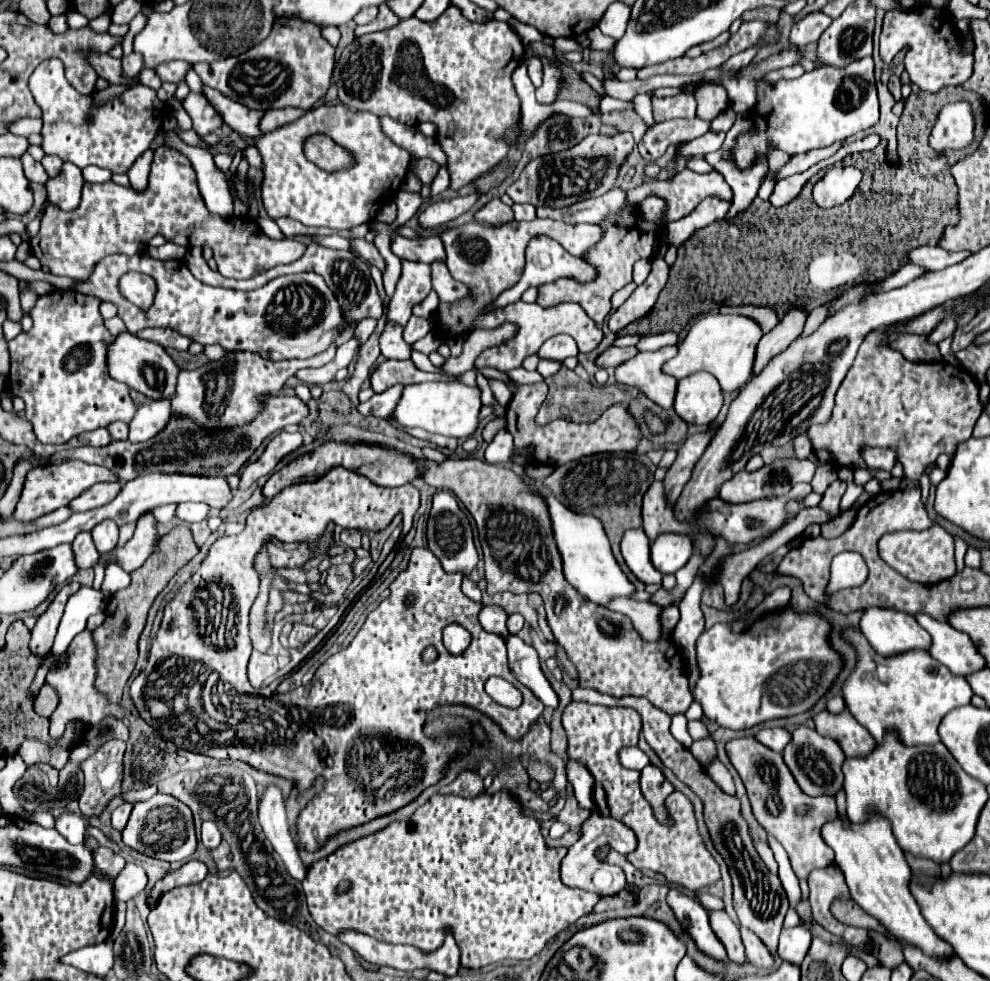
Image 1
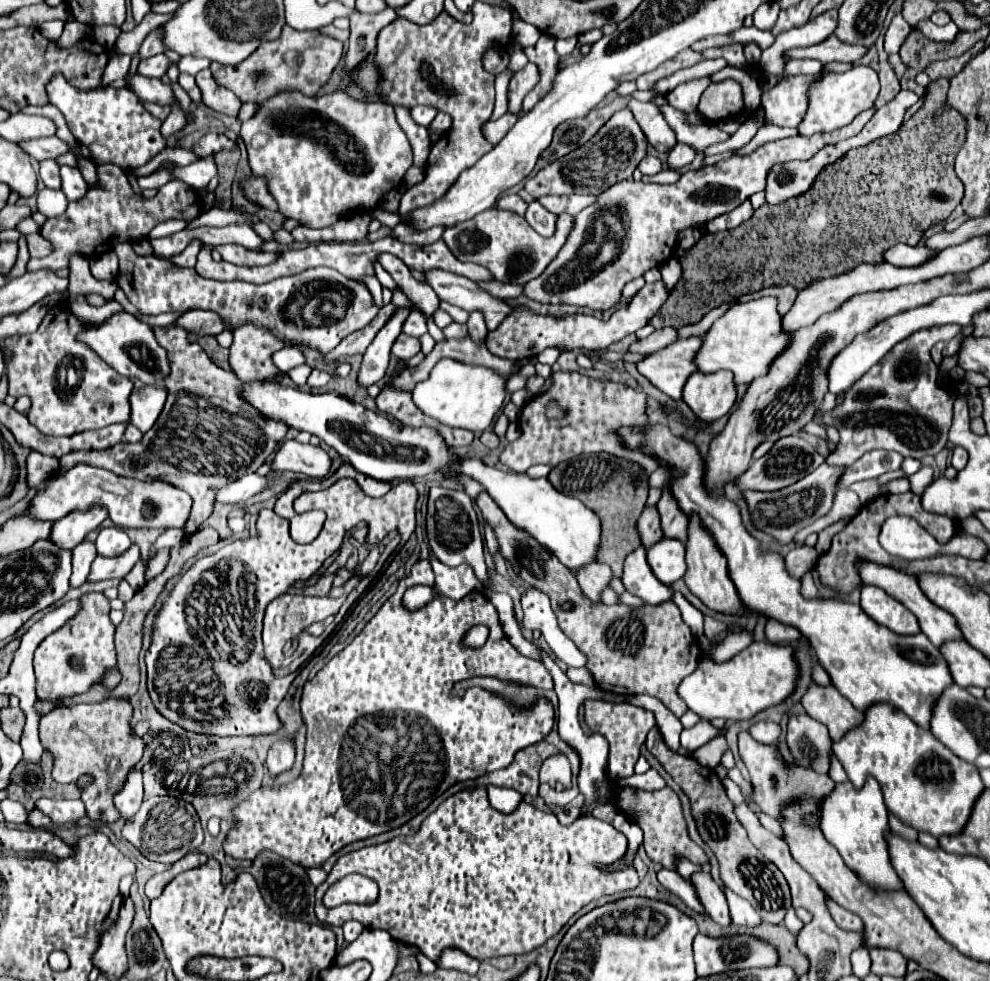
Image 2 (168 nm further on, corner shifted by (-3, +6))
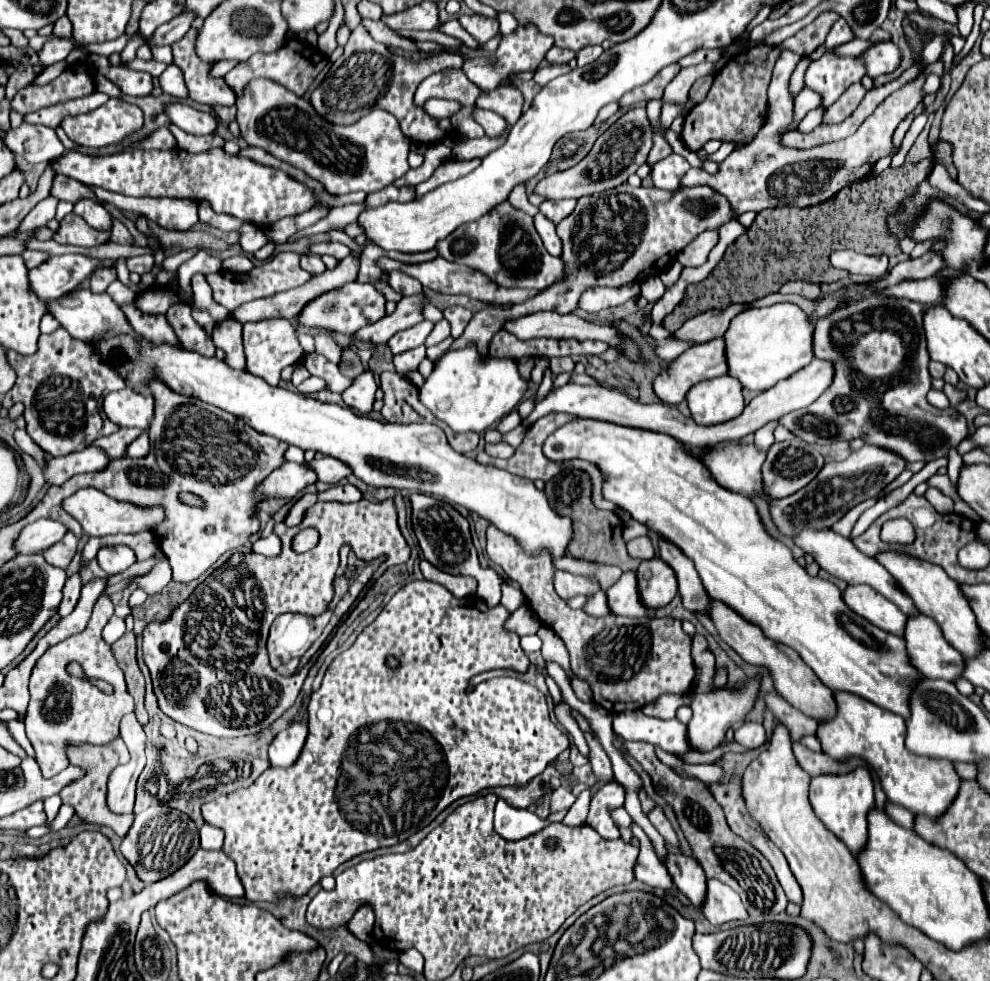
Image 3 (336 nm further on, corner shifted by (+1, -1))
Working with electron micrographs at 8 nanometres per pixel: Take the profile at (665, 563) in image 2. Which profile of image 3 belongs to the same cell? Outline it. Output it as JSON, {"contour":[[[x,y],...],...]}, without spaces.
{"contour":[[[662,559],[642,561],[636,571],[636,577],[640,601],[652,611],[666,607],[678,593],[676,575],[674,571],[670,571],[668,565],[664,565]]]}

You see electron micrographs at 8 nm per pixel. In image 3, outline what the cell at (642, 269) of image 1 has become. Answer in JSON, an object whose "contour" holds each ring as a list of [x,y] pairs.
{"contour":[[[650,275],[650,277],[646,277],[646,279],[642,281],[642,295],[644,295],[650,303],[658,301],[658,299],[664,295],[664,291],[666,291],[666,287],[664,287],[664,283],[660,281],[660,277],[656,277],[656,275]]]}

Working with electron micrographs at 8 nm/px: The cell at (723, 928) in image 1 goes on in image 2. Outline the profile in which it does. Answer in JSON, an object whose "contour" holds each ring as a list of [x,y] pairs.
{"contour":[[[696,872],[692,876],[692,884],[694,884],[696,894],[698,894],[702,906],[706,908],[708,916],[716,924],[728,926],[732,922],[730,920],[730,912],[728,912],[728,902],[726,902],[724,892],[720,890],[720,886],[712,880],[712,876],[706,874],[706,872]]]}

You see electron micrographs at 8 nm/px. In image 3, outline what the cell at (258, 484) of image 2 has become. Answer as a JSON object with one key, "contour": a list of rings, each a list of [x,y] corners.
{"contour":[[[284,463],[280,469],[276,469],[262,485],[260,485],[260,497],[274,499],[274,497],[294,497],[304,487],[316,483],[318,477],[312,473],[312,467],[304,463]]]}

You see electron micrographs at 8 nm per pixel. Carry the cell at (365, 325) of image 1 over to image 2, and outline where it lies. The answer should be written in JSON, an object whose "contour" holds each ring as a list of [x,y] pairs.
{"contour":[[[366,276],[364,284],[370,290],[370,294],[374,298],[374,304],[378,304],[378,308],[380,308],[382,306],[382,284],[376,280],[376,276]]]}

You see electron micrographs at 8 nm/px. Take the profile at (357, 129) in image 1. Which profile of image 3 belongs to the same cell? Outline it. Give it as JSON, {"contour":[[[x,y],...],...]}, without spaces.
{"contour":[[[252,79],[240,97],[236,97],[236,121],[240,125],[240,133],[248,145],[262,147],[268,153],[276,155],[282,161],[292,163],[294,167],[304,169],[310,177],[318,179],[330,193],[342,195],[350,191],[366,191],[374,193],[390,185],[394,179],[404,175],[408,171],[408,151],[410,141],[404,139],[404,133],[400,129],[398,119],[384,111],[384,109],[372,109],[364,119],[360,119],[354,125],[348,127],[334,127],[332,123],[324,123],[320,115],[316,115],[310,101],[292,95],[288,89],[280,87],[278,83],[270,83],[268,79]]]}

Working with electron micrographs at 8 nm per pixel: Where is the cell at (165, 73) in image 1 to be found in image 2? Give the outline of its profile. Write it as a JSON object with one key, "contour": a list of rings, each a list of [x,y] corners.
{"contour":[[[158,54],[158,56],[152,56],[148,60],[142,60],[138,64],[138,72],[142,76],[148,76],[148,78],[162,78],[168,72],[170,64],[172,64],[172,60],[166,54]]]}

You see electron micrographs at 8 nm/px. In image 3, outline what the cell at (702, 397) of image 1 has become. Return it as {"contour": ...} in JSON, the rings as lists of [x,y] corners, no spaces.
{"contour":[[[730,375],[698,383],[688,393],[688,407],[698,425],[718,425],[744,411],[742,385]]]}

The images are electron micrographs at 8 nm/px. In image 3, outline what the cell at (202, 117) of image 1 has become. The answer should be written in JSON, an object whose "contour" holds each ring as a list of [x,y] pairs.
{"contour":[[[168,65],[166,71],[160,75],[160,87],[164,93],[174,95],[178,99],[188,97],[188,91],[184,87],[184,77],[180,75],[180,69],[176,69],[174,65]]]}

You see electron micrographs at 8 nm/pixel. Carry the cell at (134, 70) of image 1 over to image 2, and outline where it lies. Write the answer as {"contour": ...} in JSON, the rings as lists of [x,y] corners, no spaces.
{"contour":[[[154,30],[144,38],[144,42],[142,42],[140,50],[138,50],[138,56],[140,56],[140,60],[146,60],[146,58],[156,56],[160,52],[164,52],[164,46],[160,44],[160,30]]]}

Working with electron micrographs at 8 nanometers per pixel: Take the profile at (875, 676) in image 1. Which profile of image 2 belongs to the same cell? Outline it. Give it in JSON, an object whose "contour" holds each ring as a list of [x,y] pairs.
{"contour":[[[660,424],[650,426],[644,434],[638,430],[620,430],[620,434],[628,446],[640,446],[644,452],[656,456],[660,462],[672,468],[672,476],[676,478],[672,492],[680,508],[686,514],[700,514],[706,528],[710,528],[728,560],[728,572],[740,594],[740,600],[746,606],[766,614],[768,618],[790,624],[806,634],[820,664],[830,674],[834,688],[860,712],[866,712],[872,704],[892,704],[920,728],[930,730],[932,708],[944,690],[954,684],[954,680],[942,652],[932,646],[922,632],[916,636],[896,636],[866,616],[858,604],[844,600],[802,598],[800,580],[786,572],[784,558],[780,554],[760,550],[760,544],[744,530],[736,504],[724,496],[712,498],[706,494],[702,486],[704,464],[692,442],[674,436],[666,426]]]}

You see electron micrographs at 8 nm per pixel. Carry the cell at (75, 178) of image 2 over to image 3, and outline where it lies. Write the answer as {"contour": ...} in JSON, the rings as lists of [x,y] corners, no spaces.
{"contour":[[[82,199],[74,205],[74,213],[80,215],[90,227],[98,229],[98,231],[110,231],[112,229],[112,217],[106,211],[104,205],[90,201],[90,199]]]}

